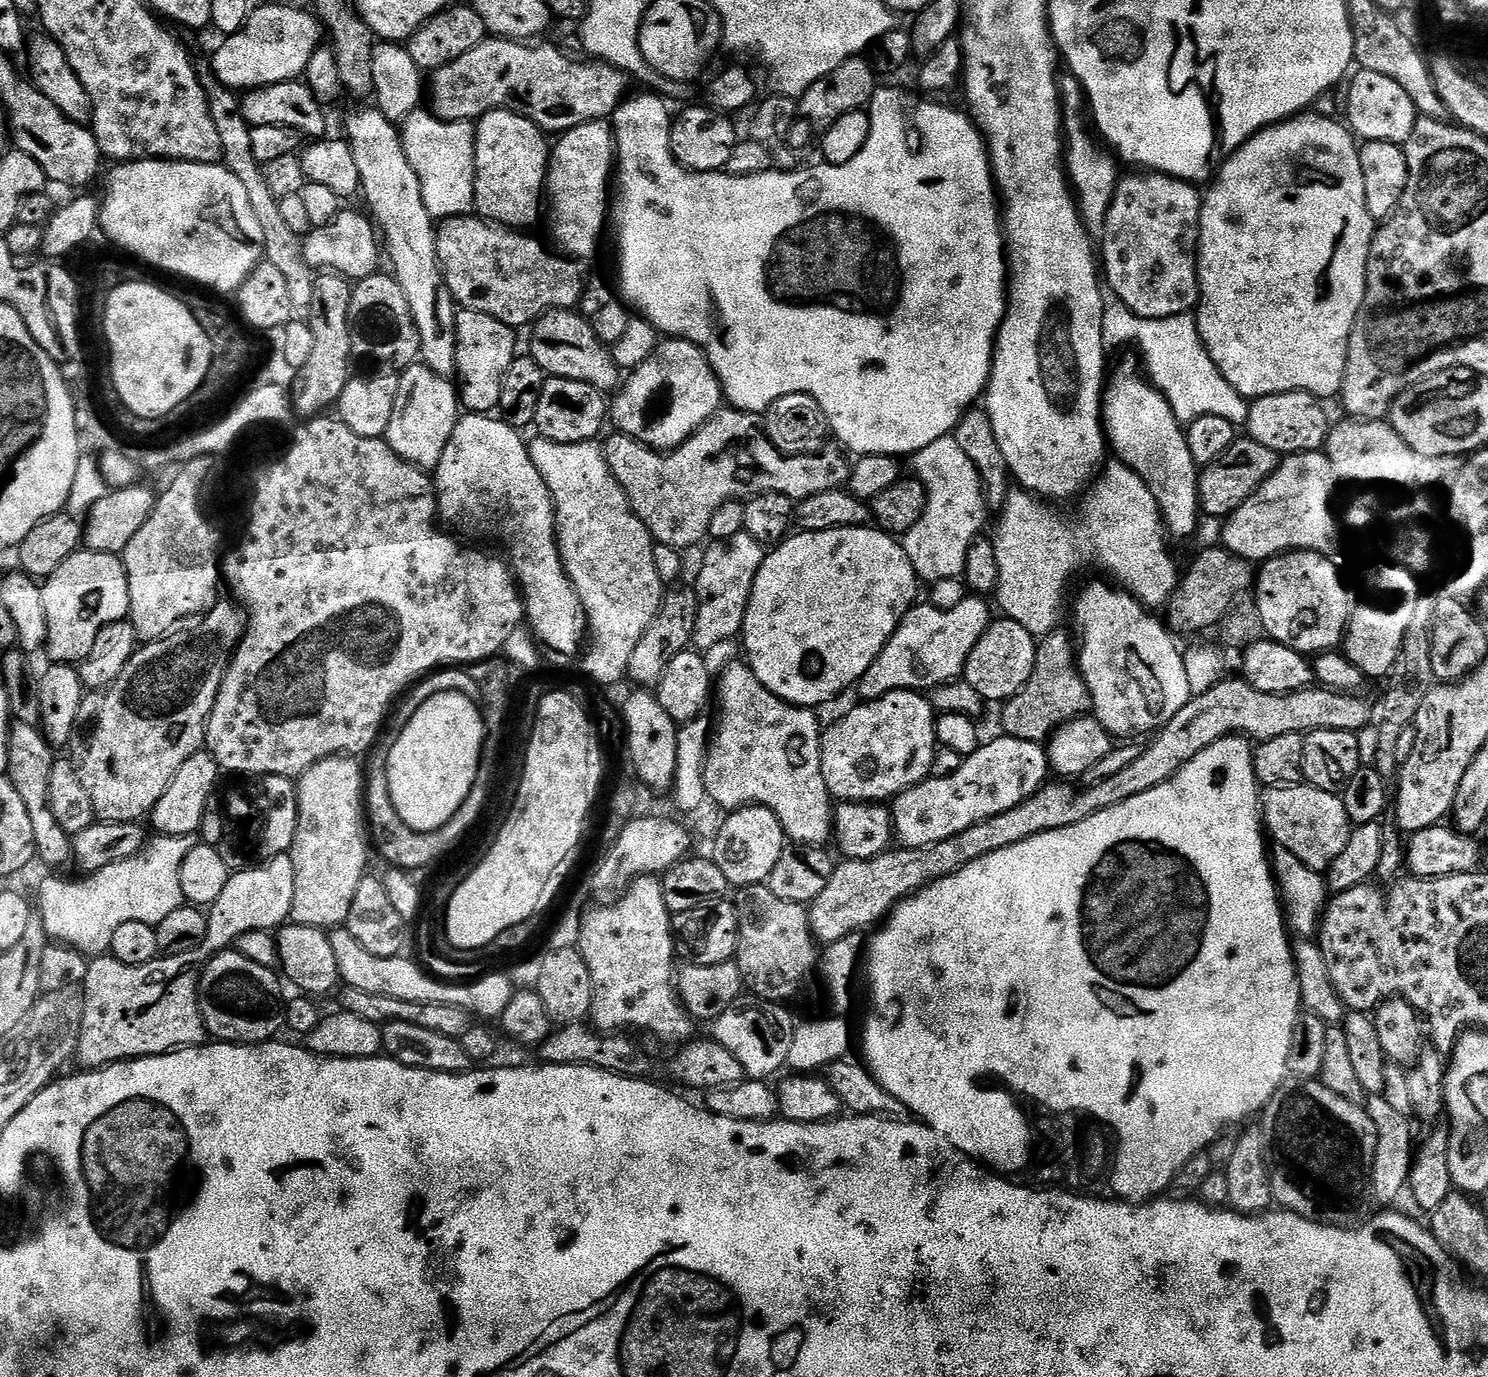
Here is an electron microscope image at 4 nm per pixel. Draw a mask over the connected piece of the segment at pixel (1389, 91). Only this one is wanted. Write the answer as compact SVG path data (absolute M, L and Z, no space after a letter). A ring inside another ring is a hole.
M1360 70L1357 73L1356 77L1353 75L1347 81L1347 127L1364 142L1403 145L1404 140L1410 138L1410 130L1414 130L1418 119L1414 102L1410 102L1410 94L1406 94L1406 90L1402 90L1394 78L1386 78L1386 74L1374 74L1374 70Z

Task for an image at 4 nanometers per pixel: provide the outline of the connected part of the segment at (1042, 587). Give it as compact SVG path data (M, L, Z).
M1109 459L1099 469L1080 502L1080 513L1076 520L1067 520L1062 513L1052 509L1055 507L1051 503L1033 496L1031 492L1012 490L998 512L1000 521L996 524L994 543L998 554L1000 585L996 587L994 599L1000 603L1000 608L1004 611L1001 613L1007 619L1018 622L1018 626L1030 630L1030 634L1037 638L1048 636L1061 627L1060 619L1064 616L1068 583L1083 564L1093 564L1094 567L1101 568L1105 577L1113 576L1108 578L1115 581L1129 596L1135 596L1149 610L1163 609L1176 593L1176 560L1168 549L1169 541L1166 539L1160 507L1158 502L1154 502L1154 494L1150 494L1144 479L1134 469L1128 468L1123 460Z

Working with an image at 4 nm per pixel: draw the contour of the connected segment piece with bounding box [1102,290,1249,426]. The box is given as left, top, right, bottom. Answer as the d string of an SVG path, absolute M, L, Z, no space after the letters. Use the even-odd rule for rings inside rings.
M1108 290L1104 294L1102 334L1109 349L1136 344L1147 379L1163 394L1166 402L1170 402L1170 410L1174 410L1181 425L1190 425L1206 414L1218 414L1218 418L1226 418L1226 422L1237 426L1247 425L1249 401L1240 396L1238 390L1222 378L1218 366L1214 366L1200 337L1195 315L1183 312L1170 318L1147 320L1134 315Z

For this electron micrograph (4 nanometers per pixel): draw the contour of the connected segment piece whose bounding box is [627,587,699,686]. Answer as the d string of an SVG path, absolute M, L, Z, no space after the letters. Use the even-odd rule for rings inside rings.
M677 587L677 592L669 591L660 604L658 614L650 622L646 634L638 638L638 646L634 646L634 654L630 654L628 663L629 681L633 680L636 686L655 686L660 683L662 674L678 654L689 651L694 634L695 619L698 618L699 602L697 593L691 587Z

